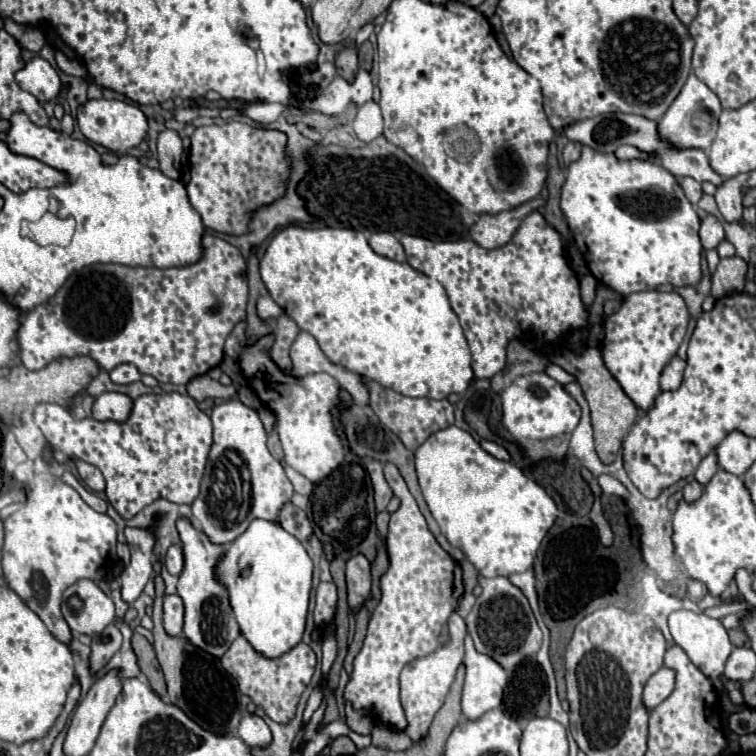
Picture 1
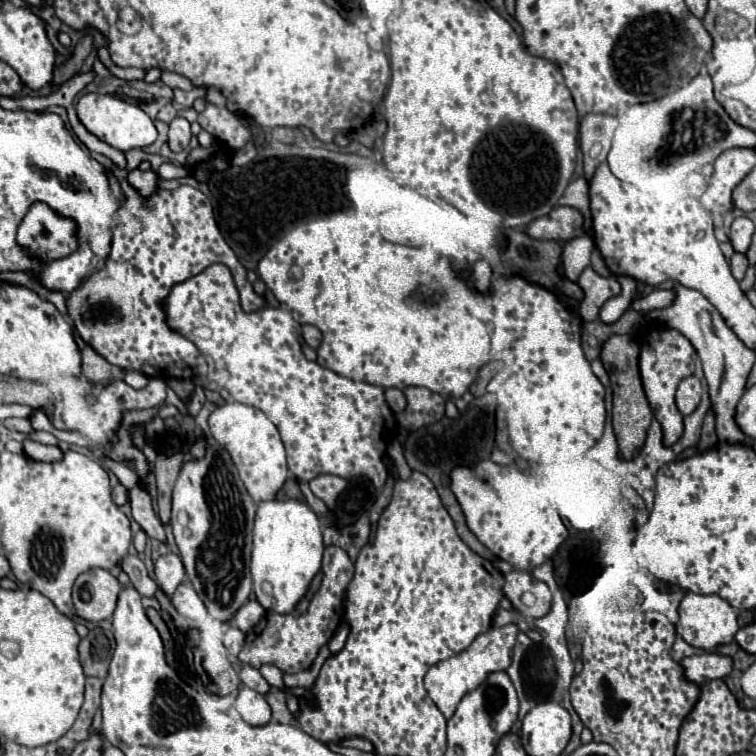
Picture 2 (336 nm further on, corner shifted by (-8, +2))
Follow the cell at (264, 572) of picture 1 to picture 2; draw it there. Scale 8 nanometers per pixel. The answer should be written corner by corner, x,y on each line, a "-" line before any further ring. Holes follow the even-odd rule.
286,499
286,501
262,501
256,511
253,542
252,542
252,577
254,577
254,591
258,597
258,603
276,613
292,613
296,603
304,597
312,577
318,573
322,565
322,531
318,515
298,499
-
264,585
272,585
270,591
264,591

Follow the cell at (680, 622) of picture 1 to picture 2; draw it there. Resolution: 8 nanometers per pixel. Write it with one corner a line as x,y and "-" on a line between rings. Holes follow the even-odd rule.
688,591
684,595
684,599
680,601
678,613
680,613
680,635
684,637
684,641
690,643
692,647
698,647
704,651
712,651
714,647
718,647
722,643
734,641
734,635
738,631
736,609
732,605
728,605
728,601
724,601
716,593
698,595
698,593

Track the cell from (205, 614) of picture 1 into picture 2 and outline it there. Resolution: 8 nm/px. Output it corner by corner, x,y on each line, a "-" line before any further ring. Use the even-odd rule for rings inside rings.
210,443
204,457
190,459
182,465
174,485
170,525
188,581
204,601
210,617
218,621
232,619
252,591
250,549
254,515
256,503
222,445

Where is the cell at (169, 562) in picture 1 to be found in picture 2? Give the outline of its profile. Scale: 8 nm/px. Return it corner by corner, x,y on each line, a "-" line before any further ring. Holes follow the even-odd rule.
168,553
162,555
156,563
154,563
154,575
156,575
156,583
158,587
172,597
172,593
176,591
176,587
184,581
184,565
180,561
180,557
176,553

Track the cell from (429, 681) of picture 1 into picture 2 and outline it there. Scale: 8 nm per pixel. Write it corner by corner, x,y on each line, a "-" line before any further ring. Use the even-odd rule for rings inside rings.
506,625
506,627
490,629
488,633
478,635
476,641
466,651
430,667
430,671
426,673
426,679
424,679
426,691
428,691
430,699
436,703
436,707
442,711
444,717
452,717
460,699
468,691
480,687
488,679
490,673
506,671
510,667
516,637
518,637
518,625

